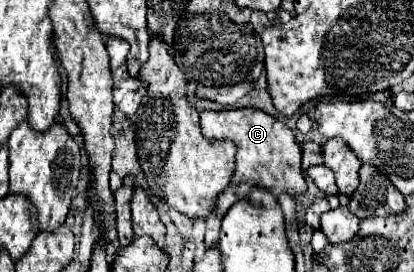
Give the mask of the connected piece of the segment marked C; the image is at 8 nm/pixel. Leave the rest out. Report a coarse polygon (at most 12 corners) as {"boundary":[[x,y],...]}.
{"boundary":[[250,107],[200,113],[207,139],[238,147],[236,173],[206,219],[206,247],[254,185],[306,191],[292,129]]}

